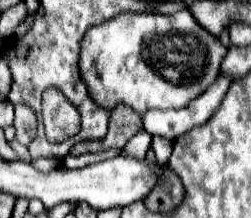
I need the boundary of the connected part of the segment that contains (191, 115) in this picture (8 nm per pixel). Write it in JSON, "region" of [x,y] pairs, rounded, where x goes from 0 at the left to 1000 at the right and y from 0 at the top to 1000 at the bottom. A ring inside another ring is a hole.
{"region":[[[880,349],[825,404],[801,440],[761,459],[745,495],[721,505],[594,505],[570,523],[570,587],[610,624],[657,624],[673,642],[697,642],[705,624],[729,624],[761,587],[817,569],[857,495],[880,477],[904,404],[920,385],[920,358]]]}

